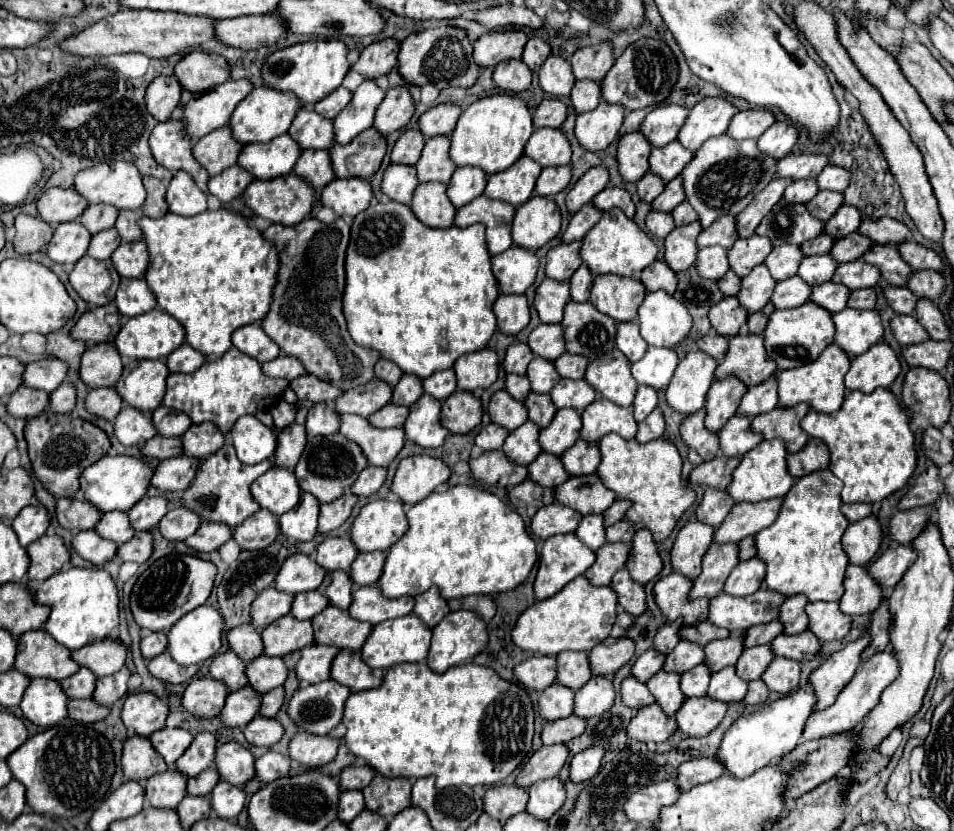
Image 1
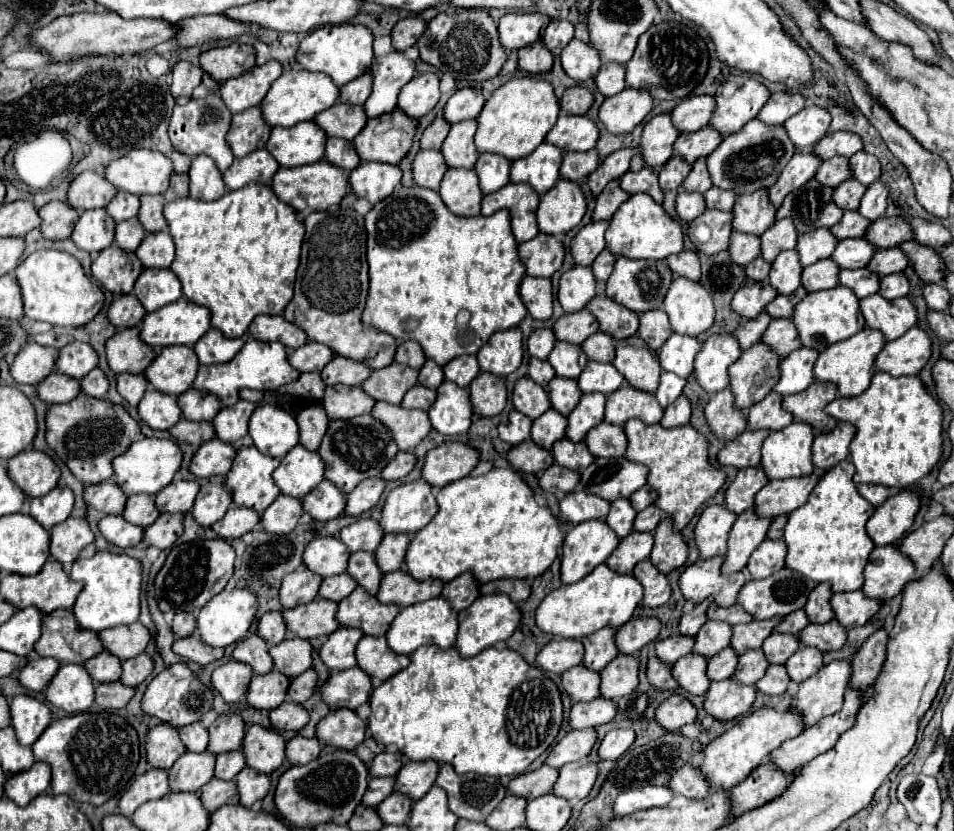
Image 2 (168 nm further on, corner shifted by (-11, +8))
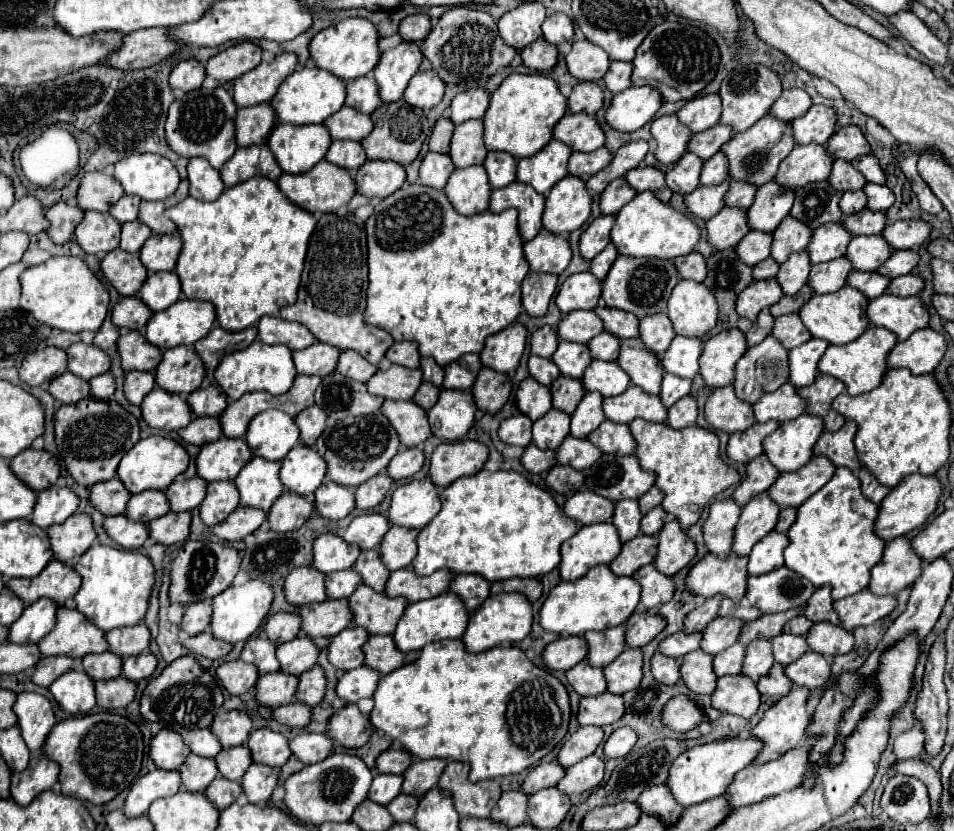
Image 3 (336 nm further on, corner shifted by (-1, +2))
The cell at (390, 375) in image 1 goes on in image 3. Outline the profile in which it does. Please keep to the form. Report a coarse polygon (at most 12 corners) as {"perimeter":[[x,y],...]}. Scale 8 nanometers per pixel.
{"perimeter":[[414,341],[394,343],[386,357],[416,369],[420,353]]}

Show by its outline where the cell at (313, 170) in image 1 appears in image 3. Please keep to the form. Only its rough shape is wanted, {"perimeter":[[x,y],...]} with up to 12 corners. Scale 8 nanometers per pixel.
{"perimeter":[[332,141],[326,161],[352,175],[366,161],[362,143]]}

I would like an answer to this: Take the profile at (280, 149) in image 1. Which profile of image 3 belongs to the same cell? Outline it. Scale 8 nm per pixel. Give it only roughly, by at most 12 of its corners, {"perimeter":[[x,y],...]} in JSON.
{"perimeter":[[276,125],[268,145],[286,173],[324,159],[326,125]]}

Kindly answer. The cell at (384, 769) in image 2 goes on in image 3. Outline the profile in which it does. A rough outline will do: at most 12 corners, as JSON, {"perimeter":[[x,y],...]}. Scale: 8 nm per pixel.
{"perimeter":[[386,749],[376,767],[380,773],[402,775],[412,763],[406,749]]}

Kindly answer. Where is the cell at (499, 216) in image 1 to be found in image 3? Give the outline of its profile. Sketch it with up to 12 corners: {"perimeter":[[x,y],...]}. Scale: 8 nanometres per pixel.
{"perimeter":[[514,181],[492,191],[490,211],[518,209],[520,235],[542,229],[546,197]]}

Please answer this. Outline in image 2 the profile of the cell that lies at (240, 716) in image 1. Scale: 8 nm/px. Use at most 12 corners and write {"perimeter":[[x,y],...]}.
{"perimeter":[[278,671],[254,675],[246,701],[272,711],[284,701],[290,677]]}

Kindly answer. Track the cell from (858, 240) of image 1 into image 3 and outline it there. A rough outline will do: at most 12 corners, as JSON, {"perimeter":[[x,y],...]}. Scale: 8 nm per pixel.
{"perimeter":[[896,221],[882,231],[894,249],[912,249],[930,241],[932,223]]}

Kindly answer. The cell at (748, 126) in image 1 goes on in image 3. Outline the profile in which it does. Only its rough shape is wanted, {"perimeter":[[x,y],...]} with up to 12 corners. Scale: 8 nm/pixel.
{"perimeter":[[786,89],[770,115],[794,121],[812,107],[804,89]]}

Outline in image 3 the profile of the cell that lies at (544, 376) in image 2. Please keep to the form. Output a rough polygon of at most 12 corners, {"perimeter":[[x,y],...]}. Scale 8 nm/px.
{"perimeter":[[530,357],[530,375],[542,385],[552,385],[560,369],[552,359]]}

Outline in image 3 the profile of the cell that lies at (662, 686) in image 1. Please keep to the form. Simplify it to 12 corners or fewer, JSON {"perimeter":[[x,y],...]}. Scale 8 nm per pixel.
{"perimeter":[[696,649],[682,659],[682,679],[696,695],[712,695],[712,655]]}

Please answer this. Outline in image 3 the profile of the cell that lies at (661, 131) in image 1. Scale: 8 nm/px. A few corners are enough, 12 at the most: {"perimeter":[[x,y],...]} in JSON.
{"perimeter":[[698,95],[676,115],[692,133],[718,125],[718,95]]}

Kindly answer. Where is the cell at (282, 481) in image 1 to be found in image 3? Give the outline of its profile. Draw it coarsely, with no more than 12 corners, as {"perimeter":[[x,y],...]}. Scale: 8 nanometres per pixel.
{"perimeter":[[298,443],[282,461],[280,481],[310,497],[326,475],[326,463]]}

